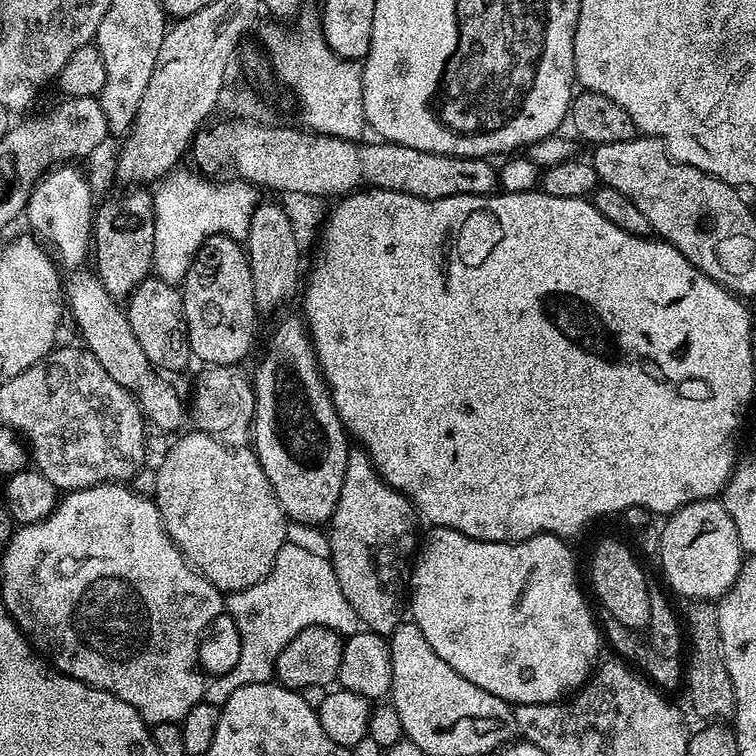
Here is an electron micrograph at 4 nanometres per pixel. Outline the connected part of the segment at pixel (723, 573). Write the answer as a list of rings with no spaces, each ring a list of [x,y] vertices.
[[[716,498],[710,500],[696,500],[685,508],[671,513],[667,517],[664,529],[660,532],[660,568],[668,579],[667,587],[685,596],[688,602],[716,602],[725,596],[734,586],[740,573],[742,563],[742,549],[738,530],[734,530],[734,518],[726,514],[726,506]]]

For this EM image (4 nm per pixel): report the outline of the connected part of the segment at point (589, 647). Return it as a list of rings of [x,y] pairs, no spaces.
[[[432,526],[427,530],[429,531],[428,541],[425,544],[423,541],[419,545],[414,556],[415,563],[410,568],[410,584],[411,587],[412,584],[416,587],[416,593],[413,596],[411,593],[410,596],[410,604],[412,600],[410,620],[411,623],[418,626],[418,630],[422,630],[426,642],[430,642],[430,646],[434,646],[434,654],[438,654],[438,658],[450,662],[450,666],[454,666],[454,670],[458,670],[458,674],[462,674],[462,678],[470,678],[470,682],[474,682],[474,686],[482,686],[482,690],[490,690],[490,694],[507,700],[513,706],[518,704],[555,704],[563,701],[569,694],[575,693],[597,667],[596,655],[600,652],[600,644],[602,648],[602,632],[598,627],[597,617],[596,620],[592,617],[592,612],[588,609],[587,602],[584,601],[584,592],[580,589],[579,578],[576,577],[576,560],[572,557],[571,550],[564,545],[567,543],[561,537],[552,536],[548,532],[539,532],[534,538],[518,540],[514,544],[503,544],[502,542],[475,540],[458,530],[449,528]]]

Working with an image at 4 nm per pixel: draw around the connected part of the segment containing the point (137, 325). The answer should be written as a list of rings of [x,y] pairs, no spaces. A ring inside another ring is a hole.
[[[159,278],[142,281],[128,297],[126,311],[130,330],[134,330],[134,338],[138,338],[153,368],[164,374],[172,374],[168,372],[180,372],[188,363],[193,363],[188,327],[184,321],[184,297],[177,285],[167,284]]]

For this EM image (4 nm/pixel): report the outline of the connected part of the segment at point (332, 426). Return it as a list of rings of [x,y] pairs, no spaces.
[[[299,315],[284,316],[273,326],[272,333],[264,344],[264,353],[260,356],[260,365],[256,368],[256,374],[254,372],[254,385],[254,451],[266,478],[272,484],[285,517],[294,524],[327,525],[342,494],[342,478],[346,474],[350,437],[344,423],[338,418],[332,396],[328,393],[328,383],[324,381],[320,364],[316,361],[312,338]]]

